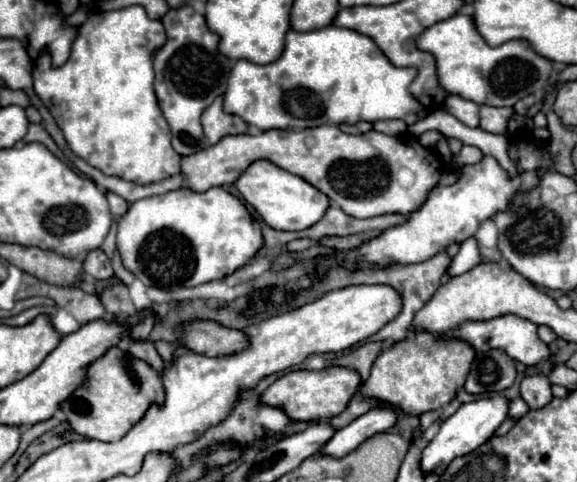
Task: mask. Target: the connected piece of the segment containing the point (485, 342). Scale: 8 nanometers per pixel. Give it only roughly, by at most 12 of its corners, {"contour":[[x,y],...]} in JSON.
{"contour":[[518,316],[444,334],[476,352],[504,350],[524,366],[550,358],[536,324]]}

